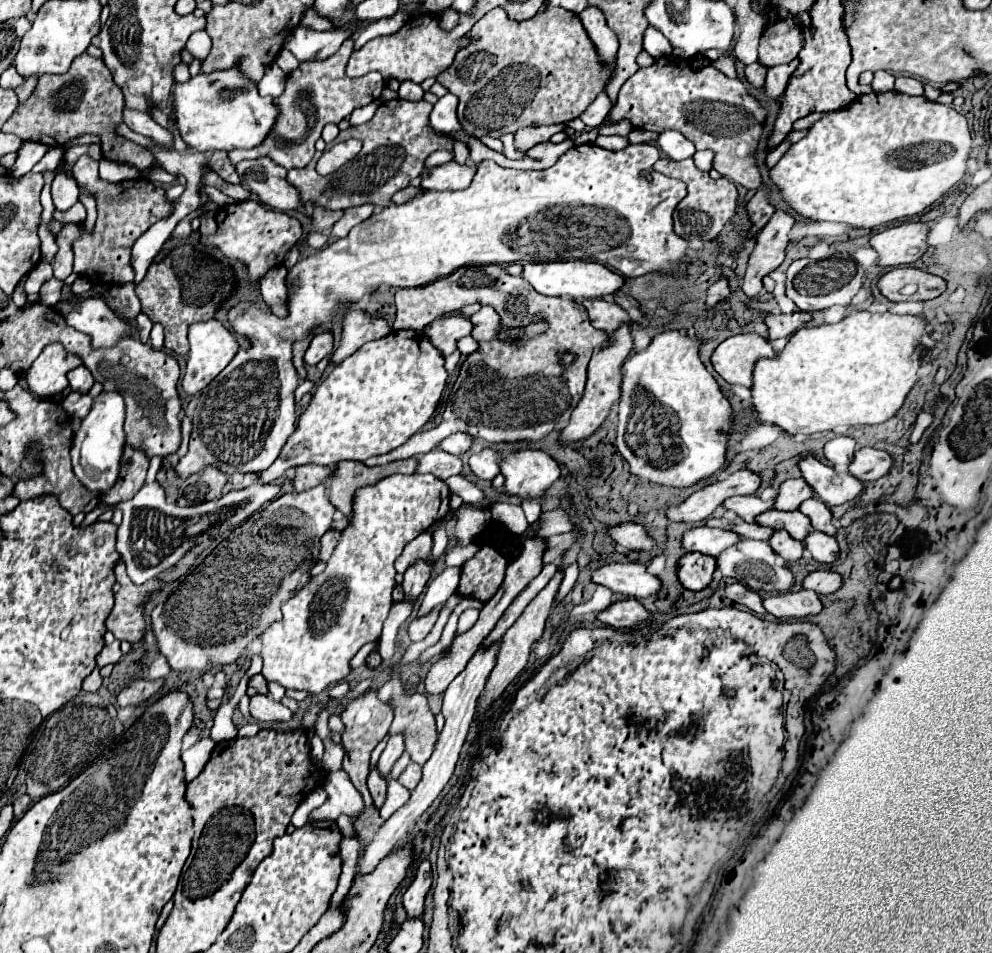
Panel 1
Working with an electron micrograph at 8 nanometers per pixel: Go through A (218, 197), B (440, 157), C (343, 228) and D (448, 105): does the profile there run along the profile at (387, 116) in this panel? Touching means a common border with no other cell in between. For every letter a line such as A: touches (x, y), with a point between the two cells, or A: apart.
A: apart
B: touches (431, 153)
C: touches (360, 205)
D: touches (429, 122)

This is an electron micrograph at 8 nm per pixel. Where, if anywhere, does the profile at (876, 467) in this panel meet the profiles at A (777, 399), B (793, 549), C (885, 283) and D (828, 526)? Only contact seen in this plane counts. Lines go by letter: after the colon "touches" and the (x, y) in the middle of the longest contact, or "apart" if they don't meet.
A: apart
B: apart
C: apart
D: apart

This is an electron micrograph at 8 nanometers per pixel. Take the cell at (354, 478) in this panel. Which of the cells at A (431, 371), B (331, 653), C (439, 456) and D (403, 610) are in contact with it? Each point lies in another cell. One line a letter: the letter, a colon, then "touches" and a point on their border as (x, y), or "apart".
A: touches (347, 460)
B: touches (375, 483)
C: touches (416, 464)
D: apart

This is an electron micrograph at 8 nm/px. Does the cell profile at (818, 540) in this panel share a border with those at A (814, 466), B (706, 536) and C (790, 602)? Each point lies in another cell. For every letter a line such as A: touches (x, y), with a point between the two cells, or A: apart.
A: apart
B: apart
C: apart

